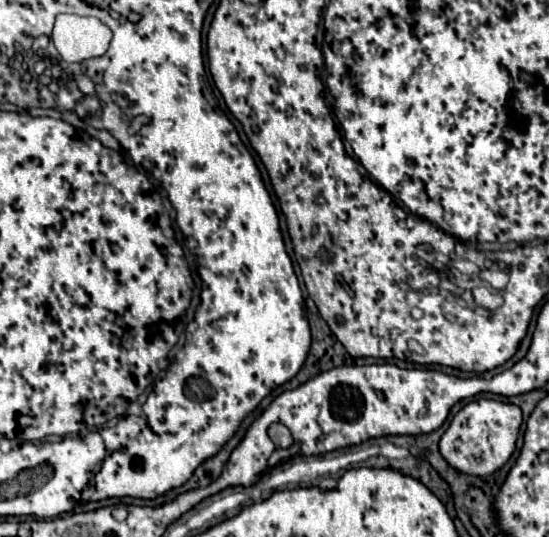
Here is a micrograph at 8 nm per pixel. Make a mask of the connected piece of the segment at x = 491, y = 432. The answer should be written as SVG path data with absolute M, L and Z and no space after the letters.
M475 399L453 417L449 429L443 433L439 441L439 449L445 461L457 471L487 477L509 461L519 437L519 427L521 427L521 409L517 405L495 399Z

